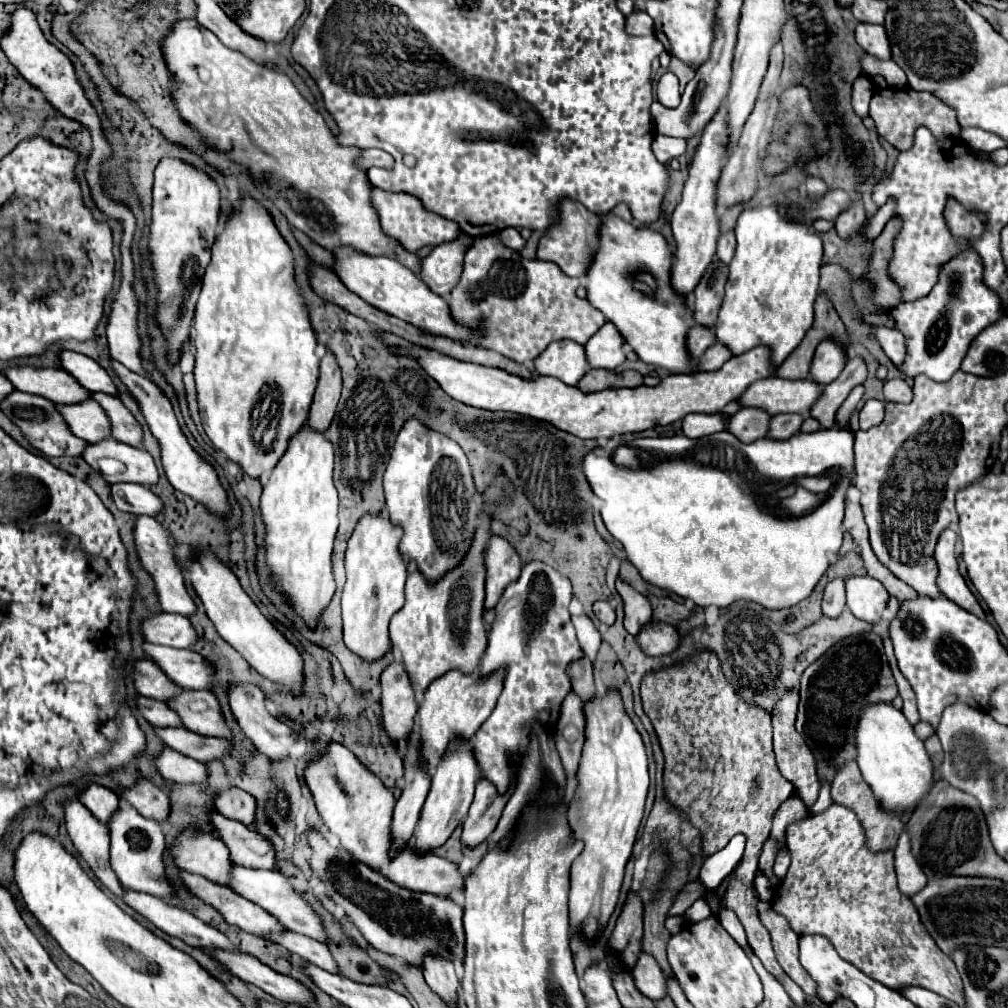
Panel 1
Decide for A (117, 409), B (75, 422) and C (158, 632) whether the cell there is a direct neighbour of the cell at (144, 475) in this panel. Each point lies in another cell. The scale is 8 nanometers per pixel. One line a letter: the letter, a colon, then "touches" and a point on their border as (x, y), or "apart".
A: touches (125, 443)
B: touches (100, 440)
C: apart

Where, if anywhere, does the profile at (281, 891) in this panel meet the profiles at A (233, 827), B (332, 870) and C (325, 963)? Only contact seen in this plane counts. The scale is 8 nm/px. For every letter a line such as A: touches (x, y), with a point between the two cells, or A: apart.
A: touches (253, 867)
B: apart
C: touches (306, 936)

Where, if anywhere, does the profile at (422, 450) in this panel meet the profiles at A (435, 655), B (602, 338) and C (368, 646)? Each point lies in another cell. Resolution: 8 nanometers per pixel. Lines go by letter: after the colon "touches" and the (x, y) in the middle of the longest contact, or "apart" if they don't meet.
A: touches (462, 559)
B: apart
C: touches (396, 526)

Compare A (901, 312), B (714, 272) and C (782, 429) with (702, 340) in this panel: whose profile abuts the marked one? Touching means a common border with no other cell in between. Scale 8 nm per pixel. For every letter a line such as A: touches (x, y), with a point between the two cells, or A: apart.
A: apart
B: touches (702, 325)
C: apart

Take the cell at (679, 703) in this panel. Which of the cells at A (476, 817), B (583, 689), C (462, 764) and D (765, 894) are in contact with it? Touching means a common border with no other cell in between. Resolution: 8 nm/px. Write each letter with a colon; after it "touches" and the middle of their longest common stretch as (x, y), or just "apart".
A: apart
B: apart
C: apart
D: touches (755, 892)

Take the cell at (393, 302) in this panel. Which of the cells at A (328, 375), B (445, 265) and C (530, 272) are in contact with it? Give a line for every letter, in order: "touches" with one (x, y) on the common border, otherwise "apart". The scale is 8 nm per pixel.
A: apart
B: touches (429, 288)
C: touches (455, 320)

